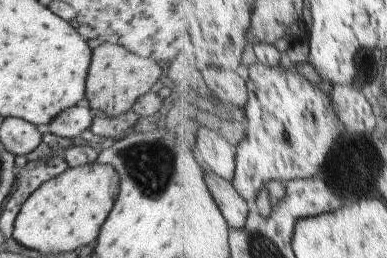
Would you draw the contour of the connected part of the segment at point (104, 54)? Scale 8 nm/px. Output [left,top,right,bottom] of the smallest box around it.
[84,42,164,119]

